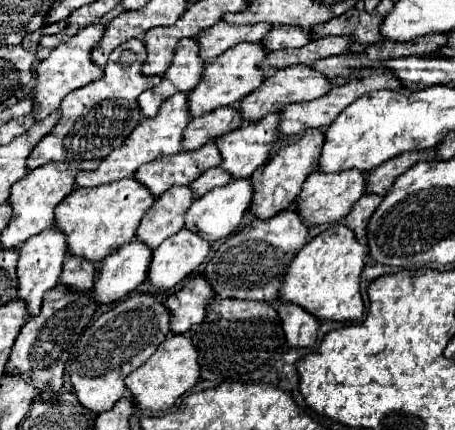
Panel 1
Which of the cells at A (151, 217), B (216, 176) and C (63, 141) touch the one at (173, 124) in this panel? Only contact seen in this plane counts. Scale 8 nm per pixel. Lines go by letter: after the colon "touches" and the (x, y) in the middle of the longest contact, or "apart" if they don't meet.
A: apart
B: apart
C: touches (124, 139)

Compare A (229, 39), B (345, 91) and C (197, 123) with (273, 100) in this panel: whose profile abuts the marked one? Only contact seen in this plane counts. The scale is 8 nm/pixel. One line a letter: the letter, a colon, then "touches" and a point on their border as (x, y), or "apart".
A: apart
B: touches (306, 100)
C: touches (241, 113)

